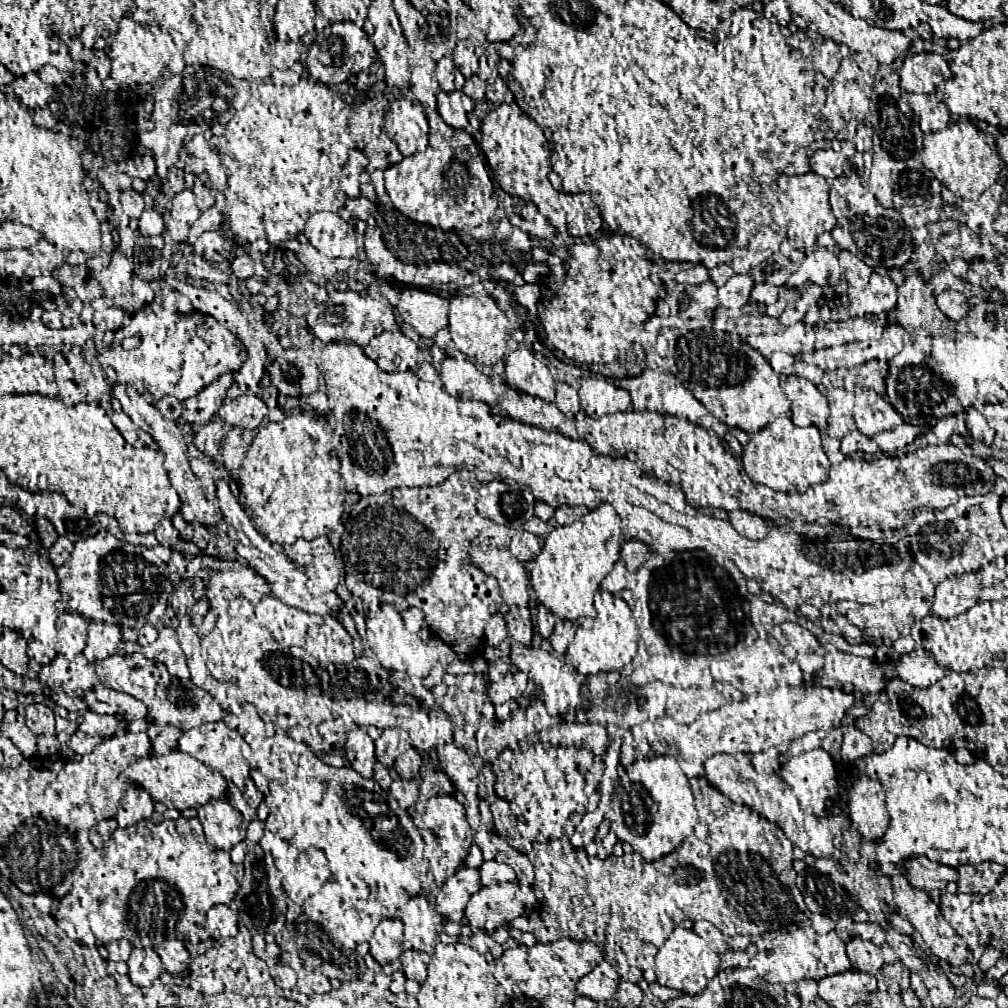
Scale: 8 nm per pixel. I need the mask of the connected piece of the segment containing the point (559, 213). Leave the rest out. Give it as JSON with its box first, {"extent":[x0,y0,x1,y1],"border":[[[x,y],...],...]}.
{"extent":[479,107,603,237],"border":[[[499,107],[495,115],[493,111],[487,115],[487,119],[481,122],[479,147],[501,189],[511,197],[517,195],[535,205],[557,231],[567,231],[573,237],[585,237],[603,225],[595,201],[589,195],[563,195],[553,189],[548,179],[552,171],[551,143],[547,143],[535,121],[527,115],[521,115],[517,107]]]}

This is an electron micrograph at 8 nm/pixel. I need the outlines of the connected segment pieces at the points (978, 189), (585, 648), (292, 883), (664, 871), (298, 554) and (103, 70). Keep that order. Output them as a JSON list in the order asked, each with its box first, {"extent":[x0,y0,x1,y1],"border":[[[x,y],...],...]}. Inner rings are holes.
[{"extent":[921,121,1001,199],"border":[[[967,121],[949,123],[945,125],[945,129],[925,135],[921,163],[941,181],[943,187],[947,187],[959,199],[979,199],[979,195],[983,195],[997,183],[997,175],[1001,169],[1001,159],[987,145],[985,135]]]},{"extent":[565,589,637,675],"border":[[[605,589],[595,593],[595,619],[591,623],[583,623],[583,619],[575,619],[575,635],[565,649],[565,661],[577,669],[581,675],[599,673],[619,669],[629,663],[637,649],[637,623],[633,619],[631,607],[617,595],[607,593]]]},{"extent":[253,733,425,949],"border":[[[275,733],[273,737],[265,737],[261,749],[255,749],[253,753],[257,757],[257,767],[269,781],[269,793],[265,795],[269,815],[263,825],[259,847],[265,855],[273,857],[273,863],[281,873],[281,887],[289,901],[299,905],[311,919],[323,923],[337,943],[355,949],[371,937],[379,919],[399,917],[401,905],[421,891],[425,871],[419,867],[423,847],[419,831],[413,827],[407,811],[403,811],[373,777],[361,777],[351,767],[335,769],[323,763],[305,741],[293,741],[285,733]],[[383,817],[397,819],[401,833],[405,835],[405,855],[377,835],[377,821]]]},{"extent":[525,777,809,983],"border":[[[703,777],[689,779],[689,787],[697,801],[699,813],[695,833],[687,837],[673,853],[657,861],[645,861],[639,853],[621,857],[609,855],[605,859],[599,855],[591,857],[585,853],[585,849],[573,847],[567,837],[547,843],[537,841],[525,849],[525,855],[535,869],[535,903],[525,907],[525,917],[529,921],[529,931],[539,943],[553,943],[563,937],[589,939],[597,943],[603,961],[615,969],[621,981],[637,983],[643,979],[643,971],[653,967],[657,949],[671,935],[671,931],[683,923],[683,919],[691,919],[693,923],[709,921],[725,937],[757,937],[763,933],[787,931],[809,917],[801,891],[795,887],[795,871],[791,867],[793,843],[783,829],[747,805],[733,803]]]},{"extent":[285,539,313,567],"border":[[[303,539],[293,541],[293,545],[285,545],[285,553],[287,553],[287,557],[289,557],[297,567],[309,565],[309,561],[311,561],[311,557],[313,557],[313,555],[309,553],[307,541],[303,541]]]},{"extent":[89,51,111,79],"border":[[[93,51],[91,59],[89,59],[89,65],[91,65],[93,69],[97,69],[97,73],[99,73],[101,79],[105,79],[105,77],[109,75],[111,65],[109,65],[109,59],[107,59],[107,55],[105,55],[103,51]]]}]

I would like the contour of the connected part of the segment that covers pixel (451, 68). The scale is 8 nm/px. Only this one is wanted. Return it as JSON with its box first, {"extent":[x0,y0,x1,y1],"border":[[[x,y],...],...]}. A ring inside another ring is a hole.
{"extent":[437,57,463,91],"border":[[[443,57],[441,61],[437,61],[437,79],[439,79],[439,87],[443,91],[457,91],[459,85],[463,83],[463,77],[459,75],[459,69],[455,67],[455,63],[451,61],[451,57]]]}

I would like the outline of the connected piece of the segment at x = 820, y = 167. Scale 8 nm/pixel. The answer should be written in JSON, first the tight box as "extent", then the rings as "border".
{"extent":[811,149,847,179],"border":[[[821,149],[811,155],[811,169],[827,179],[835,179],[841,175],[843,165],[847,163],[847,157],[843,153],[835,153],[831,149]]]}

